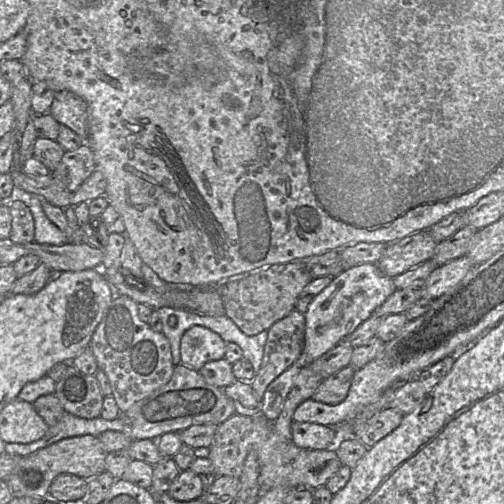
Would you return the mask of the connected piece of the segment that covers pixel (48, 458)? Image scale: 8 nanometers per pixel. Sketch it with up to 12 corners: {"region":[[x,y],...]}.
{"region":[[95,435],[62,439],[17,462],[14,497],[46,499],[61,474],[105,472]]}

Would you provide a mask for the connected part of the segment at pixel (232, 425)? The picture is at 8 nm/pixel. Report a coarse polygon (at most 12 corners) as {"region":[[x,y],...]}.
{"region":[[262,413],[217,425],[215,477],[243,472],[256,451],[261,492],[313,490],[342,466],[333,448],[300,448]]}

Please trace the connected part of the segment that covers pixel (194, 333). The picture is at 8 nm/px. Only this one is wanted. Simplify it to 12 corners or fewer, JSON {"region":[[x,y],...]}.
{"region":[[199,325],[180,342],[182,363],[196,371],[224,358],[225,341]]}

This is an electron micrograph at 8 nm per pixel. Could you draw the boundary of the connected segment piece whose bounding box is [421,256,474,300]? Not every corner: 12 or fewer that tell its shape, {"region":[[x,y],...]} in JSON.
{"region":[[466,256],[438,266],[421,288],[433,300],[473,267]]}

